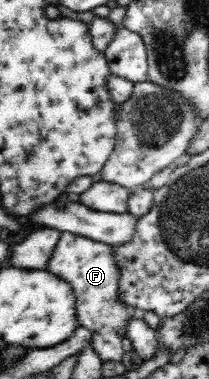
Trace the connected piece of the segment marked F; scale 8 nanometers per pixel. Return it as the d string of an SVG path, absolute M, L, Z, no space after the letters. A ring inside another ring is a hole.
M60 232L53 253L47 262L47 272L69 284L73 290L73 306L78 325L94 331L91 348L101 361L122 361L125 356L121 340L125 337L125 321L132 318L133 310L117 300L117 264L111 246L83 237Z

